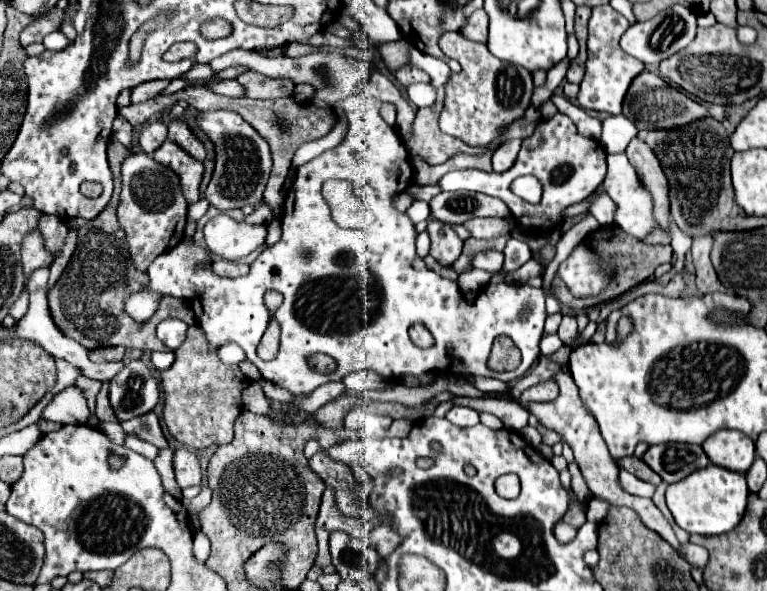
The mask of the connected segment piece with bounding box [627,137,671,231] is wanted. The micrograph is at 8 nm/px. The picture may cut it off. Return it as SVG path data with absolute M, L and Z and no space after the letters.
M637 137L631 139L631 143L627 147L627 157L629 157L629 163L637 169L643 185L653 195L655 219L657 219L659 227L669 231L667 229L667 225L671 221L671 215L669 215L669 187L667 187L667 179L663 175L663 169L659 165L659 159L649 149L649 145L645 145Z

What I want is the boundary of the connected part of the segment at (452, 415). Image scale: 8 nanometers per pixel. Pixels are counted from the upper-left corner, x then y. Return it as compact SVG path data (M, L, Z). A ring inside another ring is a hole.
M453 407L449 413L447 413L447 419L457 425L457 427L473 427L479 423L479 413L473 411L471 407Z

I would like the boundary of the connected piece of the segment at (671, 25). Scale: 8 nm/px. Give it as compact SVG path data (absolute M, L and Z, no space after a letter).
M673 5L649 21L631 25L627 33L621 37L621 47L629 55L643 61L645 65L659 65L663 59L685 49L693 41L695 33L697 33L697 15L683 5Z

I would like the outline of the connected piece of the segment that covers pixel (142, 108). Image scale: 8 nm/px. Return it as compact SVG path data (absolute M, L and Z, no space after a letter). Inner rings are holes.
M183 89L171 95L159 95L157 99L149 99L145 103L137 103L137 105L127 105L119 109L119 115L125 117L131 125L143 125L149 117L153 117L155 113L161 113L163 109L175 105L177 101L185 99L191 107L197 107L199 111L215 111L215 109L227 109L227 111L235 111L239 113L271 147L271 155L273 155L273 171L269 177L269 183L265 187L265 203L271 205L273 215L279 219L283 215L283 183L285 177L291 169L291 159L297 151L299 145L307 143L307 141L315 141L325 137L333 125L337 123L337 111L335 109L317 109L311 103L297 103L291 101L289 97L281 97L281 99L271 99L271 101L255 101L255 99L233 99L233 97L225 97L225 95L217 95L211 93L209 89Z

